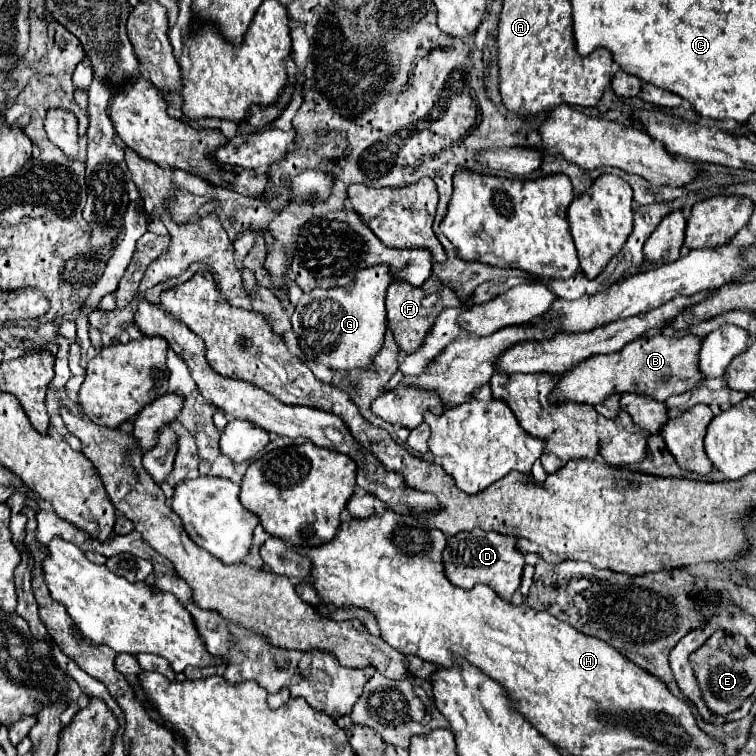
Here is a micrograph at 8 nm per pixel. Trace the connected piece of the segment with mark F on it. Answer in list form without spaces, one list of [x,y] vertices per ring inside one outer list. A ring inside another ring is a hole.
[[[434,277],[434,291],[430,295],[428,287],[412,287],[410,283],[404,281],[392,281],[388,287],[388,295],[386,295],[386,309],[388,309],[388,327],[392,329],[396,343],[400,345],[400,349],[404,349],[406,353],[414,353],[422,347],[424,337],[428,335],[428,331],[432,329],[434,321],[438,319],[440,309],[448,309],[448,307],[460,307],[462,301],[458,299],[458,295],[448,289],[448,285],[444,285],[438,277]]]

